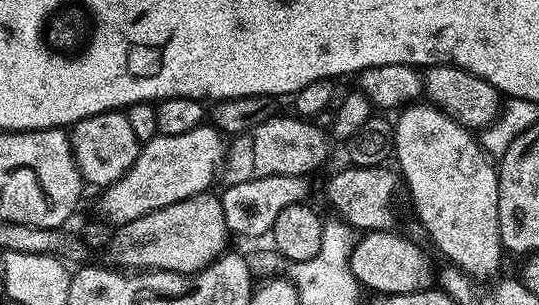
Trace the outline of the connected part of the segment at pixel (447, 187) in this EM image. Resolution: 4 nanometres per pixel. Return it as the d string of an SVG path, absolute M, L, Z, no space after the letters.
M411 104L404 107L399 113L399 117L394 123L394 157L396 161L399 160L399 169L402 179L407 182L407 186L411 192L411 198L413 200L413 206L415 212L423 224L426 232L429 234L430 238L433 240L434 244L449 258L447 259L452 265L457 267L457 269L464 271L472 279L485 280L496 274L500 264L502 256L505 256L505 249L501 242L501 233L499 232L499 218L498 218L498 176L496 165L491 164L492 159L490 155L485 153L482 149L481 143L478 137L470 130L456 120L452 119L442 110L439 110L431 104Z

